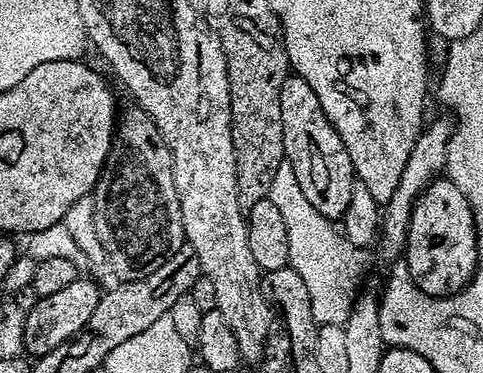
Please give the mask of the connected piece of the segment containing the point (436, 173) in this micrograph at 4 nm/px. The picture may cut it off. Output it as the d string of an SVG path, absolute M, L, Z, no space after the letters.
M437 120L430 128L428 125L422 131L421 137L415 142L415 146L411 150L411 158L407 158L407 166L403 166L403 178L399 178L399 186L395 186L395 194L391 194L391 202L387 202L383 206L379 245L381 244L381 252L389 259L389 262L396 261L404 253L407 234L411 226L413 207L417 204L417 199L425 193L426 186L432 184L444 173L449 136L452 133L453 124L445 120Z

